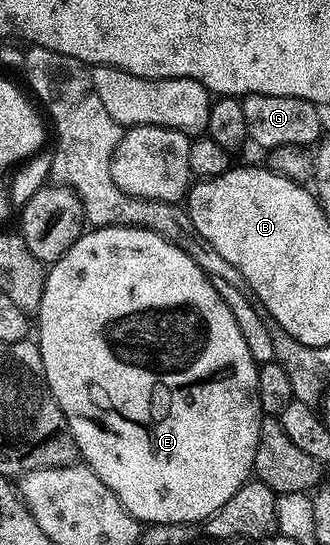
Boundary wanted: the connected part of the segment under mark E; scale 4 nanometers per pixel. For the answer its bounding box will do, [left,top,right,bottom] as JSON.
[38,226,262,524]

